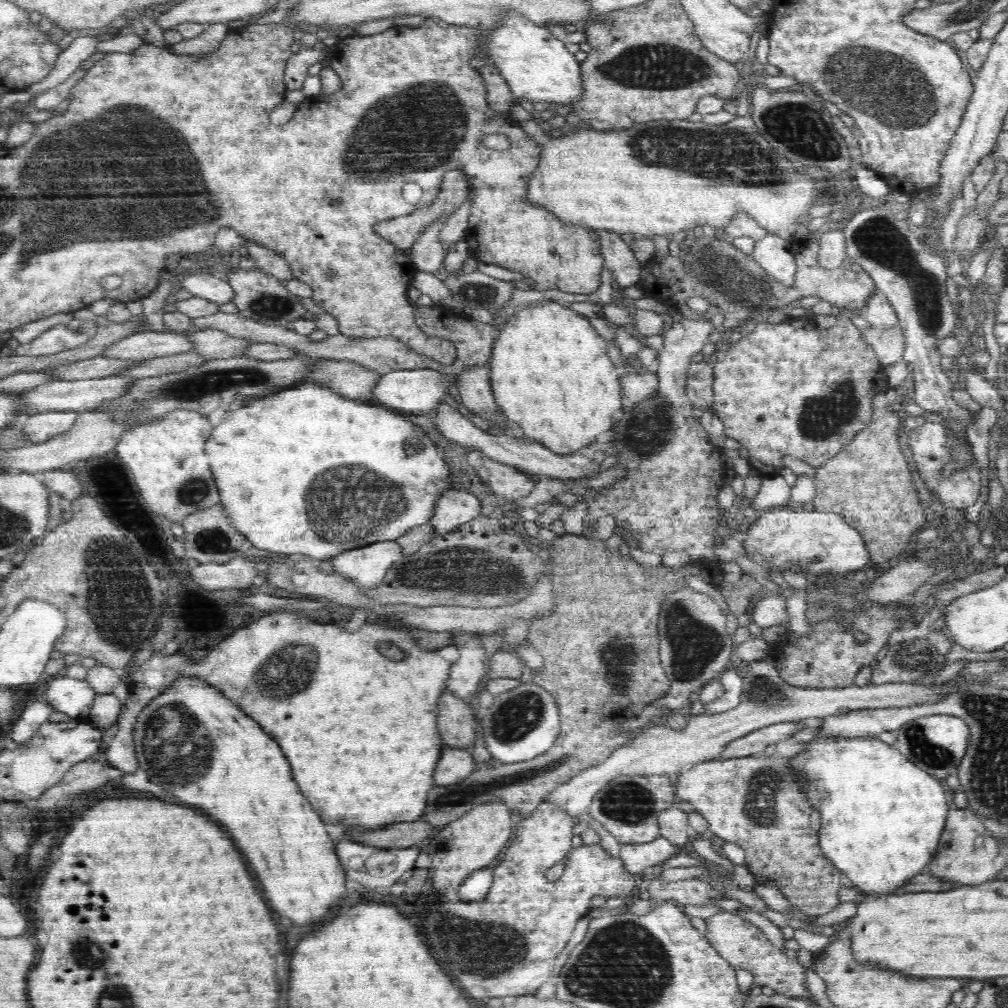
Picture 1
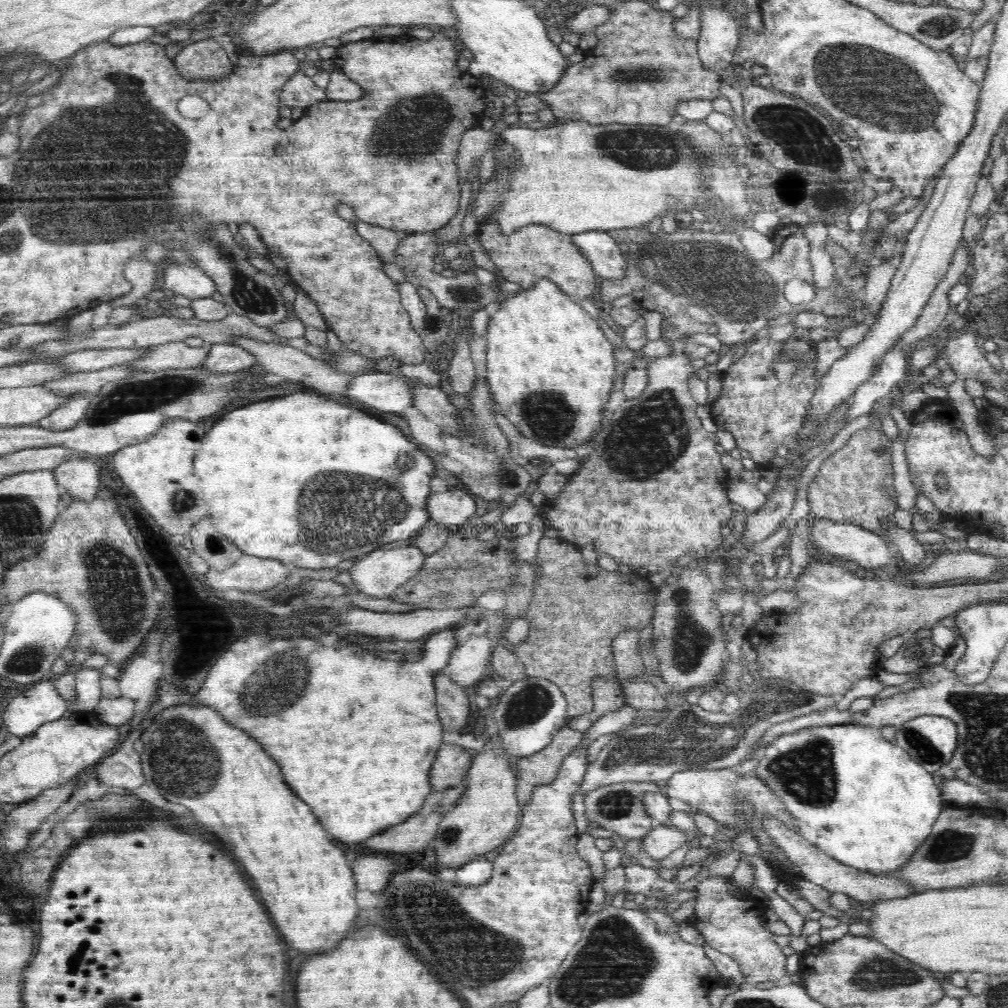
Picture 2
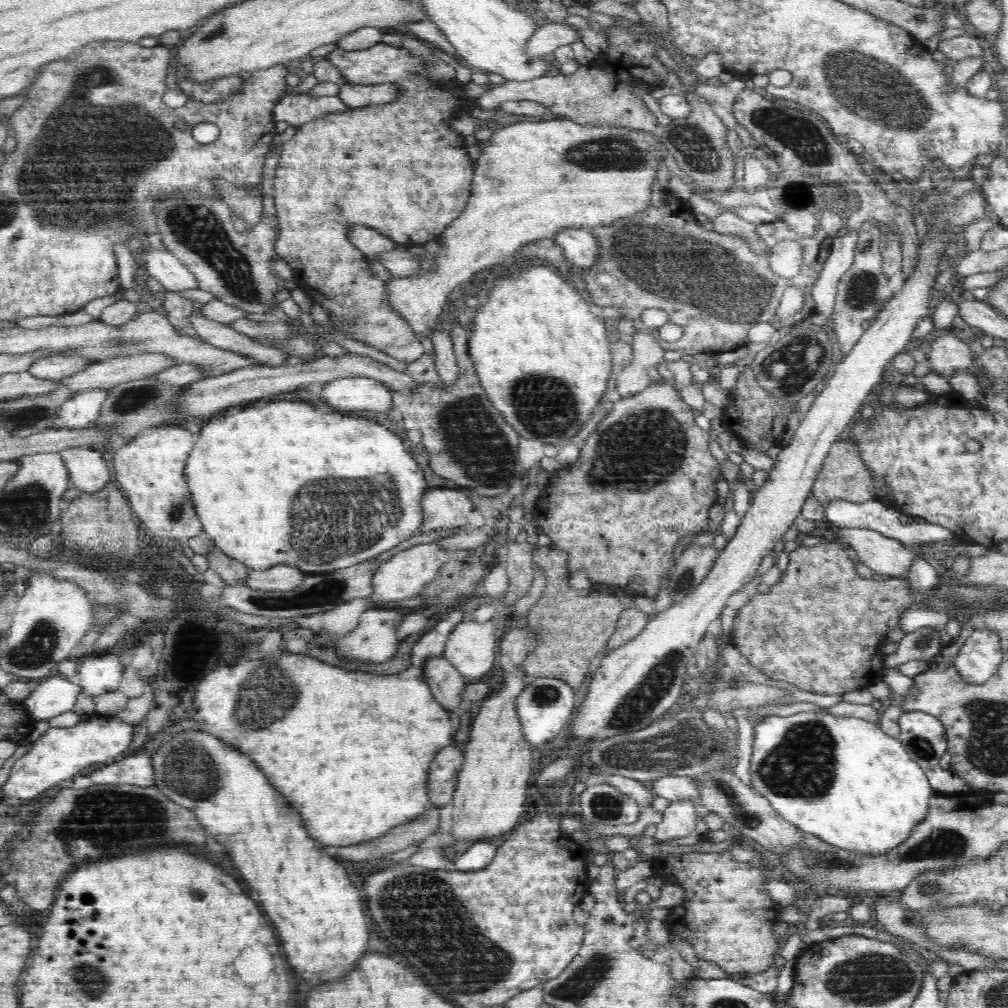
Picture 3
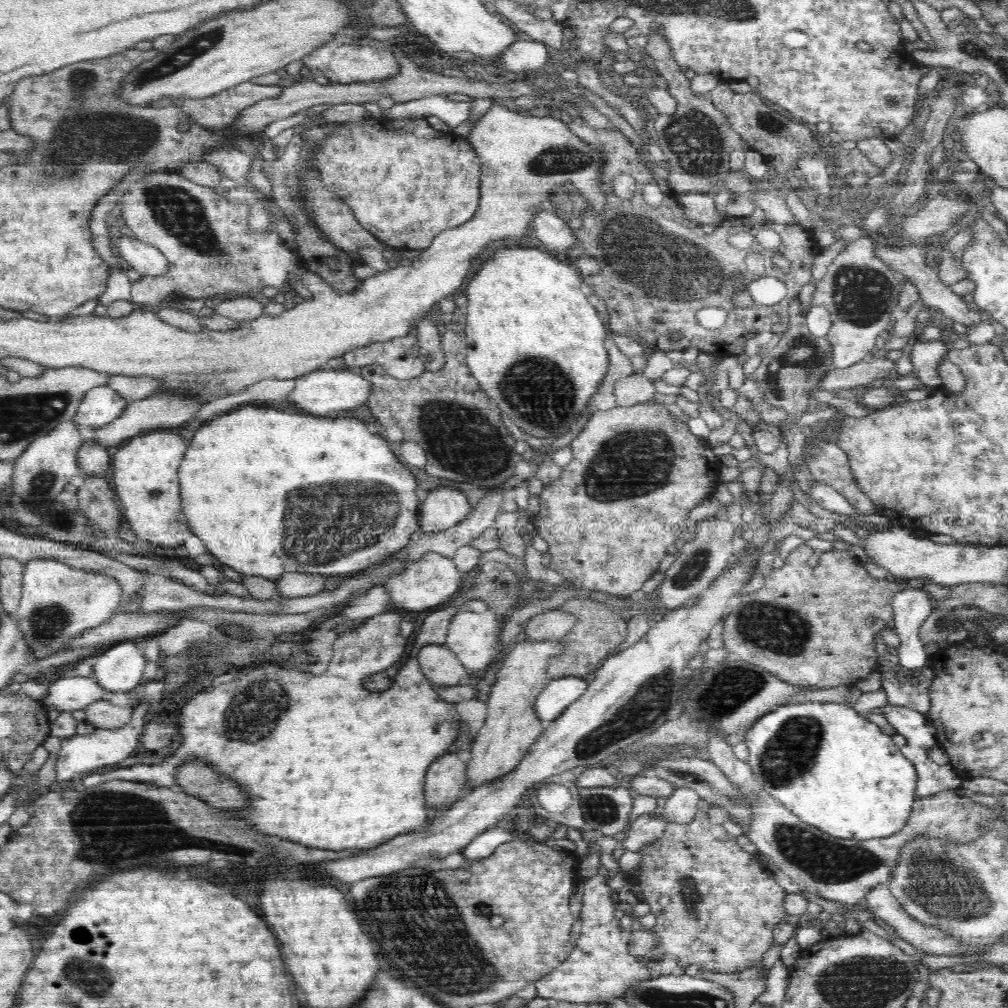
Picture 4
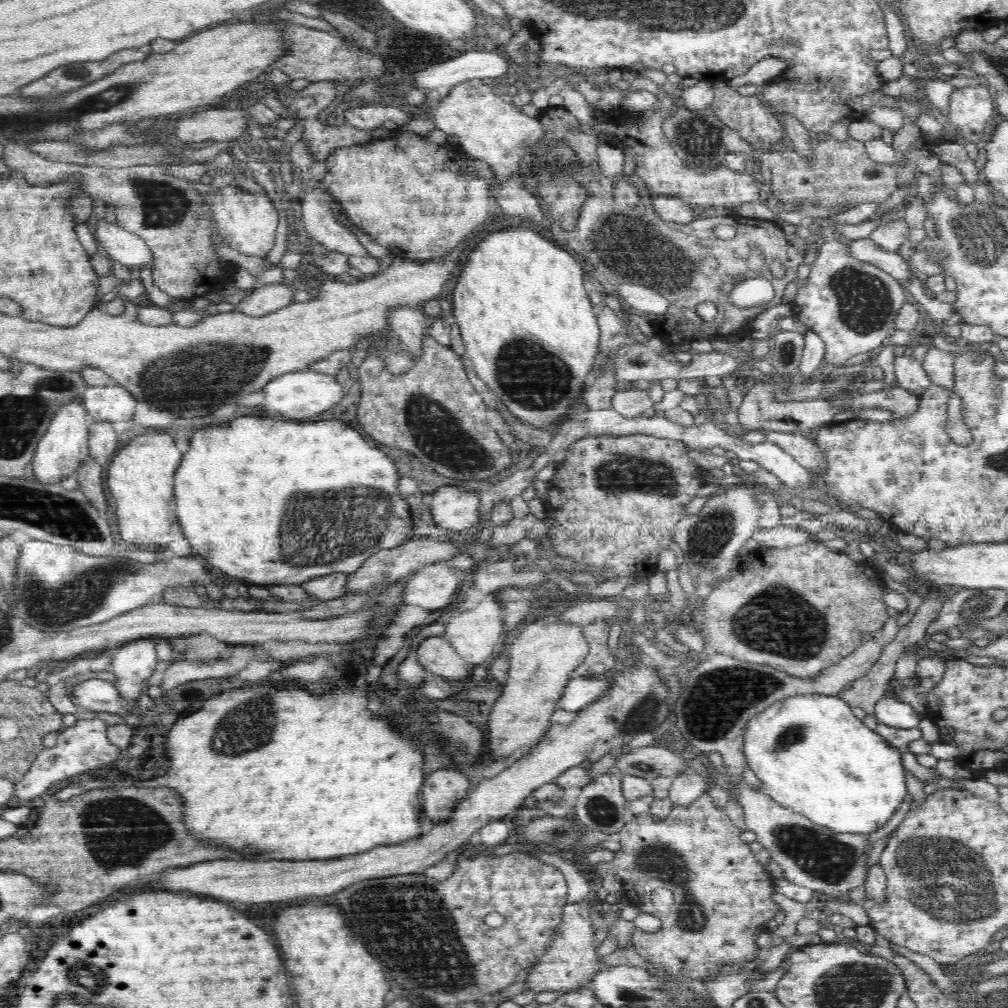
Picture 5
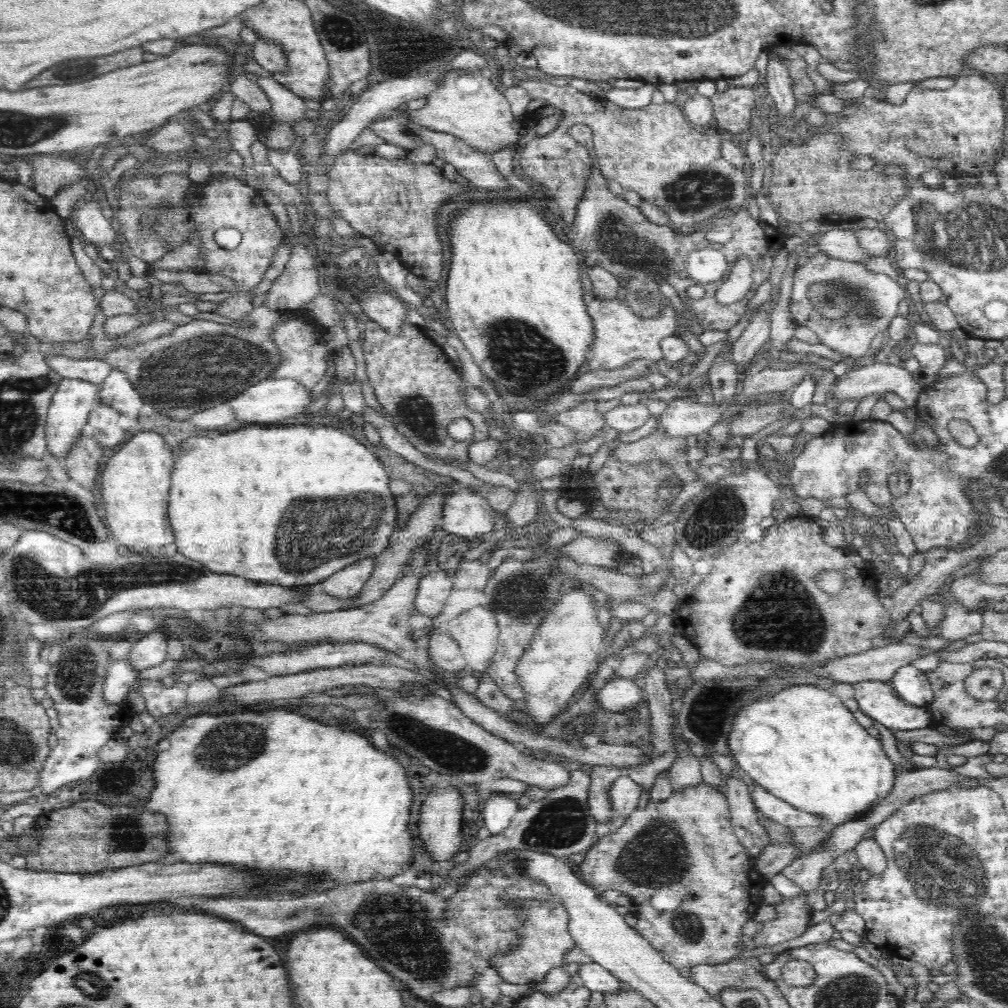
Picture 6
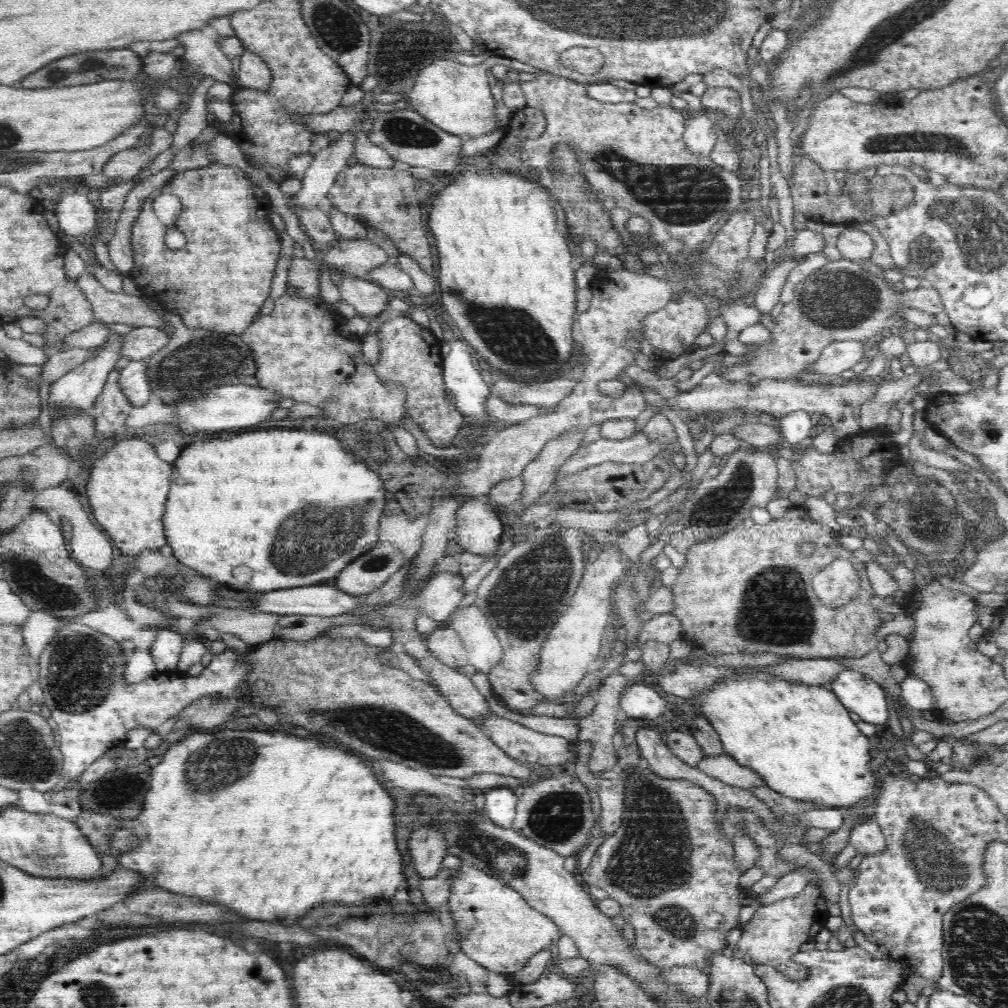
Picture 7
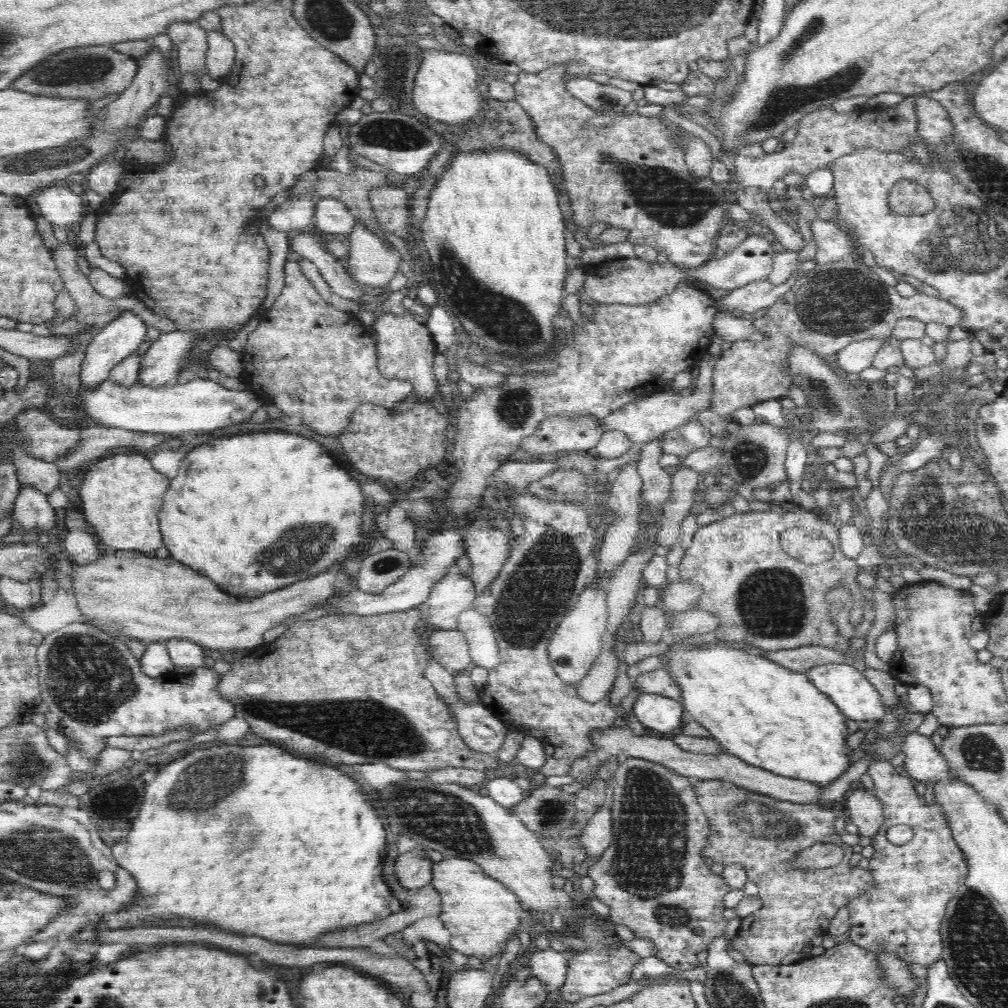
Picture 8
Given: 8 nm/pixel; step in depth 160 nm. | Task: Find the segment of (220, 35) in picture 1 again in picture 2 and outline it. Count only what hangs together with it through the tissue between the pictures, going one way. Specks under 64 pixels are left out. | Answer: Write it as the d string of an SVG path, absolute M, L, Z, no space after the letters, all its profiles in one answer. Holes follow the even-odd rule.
M203 39L182 47L173 60L178 74L186 79L218 79L230 74L234 65L214 39Z

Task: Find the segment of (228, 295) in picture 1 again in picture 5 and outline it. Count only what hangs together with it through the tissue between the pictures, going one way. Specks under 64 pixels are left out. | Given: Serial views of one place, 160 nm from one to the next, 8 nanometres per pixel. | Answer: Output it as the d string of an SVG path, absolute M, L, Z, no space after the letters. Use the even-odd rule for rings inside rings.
M103 219L94 234L102 253L108 254L114 262L139 268L153 262L154 255L144 240L126 231L120 224L111 224Z

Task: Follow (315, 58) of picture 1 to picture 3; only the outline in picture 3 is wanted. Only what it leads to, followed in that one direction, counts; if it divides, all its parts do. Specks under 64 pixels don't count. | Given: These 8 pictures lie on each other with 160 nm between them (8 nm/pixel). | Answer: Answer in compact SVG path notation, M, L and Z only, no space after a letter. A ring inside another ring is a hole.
M290 92L283 96L273 108L274 118L278 122L288 122L293 128L300 128L308 122L322 119L328 114L338 114L339 111L348 111L338 94L320 97L311 94Z

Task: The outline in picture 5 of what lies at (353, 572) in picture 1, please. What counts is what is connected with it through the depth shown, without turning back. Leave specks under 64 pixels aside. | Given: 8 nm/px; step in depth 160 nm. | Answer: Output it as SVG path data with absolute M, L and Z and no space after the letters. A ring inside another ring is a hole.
M445 560L423 566L408 578L403 601L432 611L447 606L461 585L454 571L452 563Z

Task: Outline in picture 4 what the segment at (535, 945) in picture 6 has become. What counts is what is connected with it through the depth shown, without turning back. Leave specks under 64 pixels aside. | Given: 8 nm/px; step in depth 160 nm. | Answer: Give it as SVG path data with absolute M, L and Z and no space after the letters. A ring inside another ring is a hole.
M602 873L584 880L582 898L583 905L579 914L582 926L574 950L556 970L533 982L540 998L572 1003L606 1003L610 998L624 997L628 990L651 978L650 970L644 964L640 964L636 956L628 950L630 932L622 932L618 928L618 920L612 916L614 902Z

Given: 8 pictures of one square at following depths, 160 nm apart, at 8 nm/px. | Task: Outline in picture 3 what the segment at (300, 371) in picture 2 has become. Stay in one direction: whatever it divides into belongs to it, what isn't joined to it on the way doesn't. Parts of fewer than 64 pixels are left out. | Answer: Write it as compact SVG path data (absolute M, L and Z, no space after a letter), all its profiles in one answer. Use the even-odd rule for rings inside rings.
M202 314L190 315L188 322L192 324L192 328L196 330L199 338L211 346L248 356L260 362L261 365L270 367L284 365L286 358L288 358L286 353L263 345L261 342L257 342L256 338L240 334L224 323L210 320Z

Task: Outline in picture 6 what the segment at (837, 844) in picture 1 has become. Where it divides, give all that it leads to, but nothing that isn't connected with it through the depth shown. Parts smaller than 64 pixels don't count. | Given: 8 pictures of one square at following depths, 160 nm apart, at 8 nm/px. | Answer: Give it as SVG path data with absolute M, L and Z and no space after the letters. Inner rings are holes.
M814 685L784 688L778 694L744 706L736 714L728 740L730 757L749 781L763 786L796 809L818 813L827 824L838 826L860 816L856 812L868 812L884 800L886 792L892 790L897 778L894 774L895 765L884 754L880 740L872 738L858 724L853 713L852 705L844 704L825 688Z

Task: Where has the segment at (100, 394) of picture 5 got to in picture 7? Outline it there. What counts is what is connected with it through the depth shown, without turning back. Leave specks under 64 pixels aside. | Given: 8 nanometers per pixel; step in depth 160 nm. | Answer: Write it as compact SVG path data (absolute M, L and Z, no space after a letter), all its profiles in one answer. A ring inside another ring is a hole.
M132 361L120 369L120 387L134 406L144 406L152 398L150 379L146 376L146 361Z

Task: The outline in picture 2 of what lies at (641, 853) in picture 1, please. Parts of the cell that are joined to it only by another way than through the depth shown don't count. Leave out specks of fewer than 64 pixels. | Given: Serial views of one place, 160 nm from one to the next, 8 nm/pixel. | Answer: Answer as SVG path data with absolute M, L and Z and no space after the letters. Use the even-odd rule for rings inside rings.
M661 824L656 828L650 830L650 833L643 838L642 842L642 852L645 851L648 853L648 856L654 860L660 860L662 858L666 858L670 854L670 852L674 852L674 850L678 850L678 848L682 848L682 846L687 842L689 834L682 832L682 830L672 825Z

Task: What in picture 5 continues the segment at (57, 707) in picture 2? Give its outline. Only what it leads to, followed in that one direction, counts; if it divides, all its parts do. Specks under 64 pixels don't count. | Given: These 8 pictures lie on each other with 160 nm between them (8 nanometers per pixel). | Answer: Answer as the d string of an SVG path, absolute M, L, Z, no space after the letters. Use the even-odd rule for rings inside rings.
M88 679L76 684L73 693L76 707L82 707L94 713L106 712L124 716L128 712L138 713L133 710L133 705L127 704L115 684L103 679Z

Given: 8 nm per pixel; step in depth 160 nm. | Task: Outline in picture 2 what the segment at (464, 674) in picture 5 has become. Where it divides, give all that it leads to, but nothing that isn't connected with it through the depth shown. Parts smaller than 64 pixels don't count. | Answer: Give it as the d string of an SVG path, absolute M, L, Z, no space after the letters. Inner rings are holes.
M442 670L433 678L436 692L436 706L444 726L444 732L461 732L466 728L470 715L469 698L465 690L452 681Z

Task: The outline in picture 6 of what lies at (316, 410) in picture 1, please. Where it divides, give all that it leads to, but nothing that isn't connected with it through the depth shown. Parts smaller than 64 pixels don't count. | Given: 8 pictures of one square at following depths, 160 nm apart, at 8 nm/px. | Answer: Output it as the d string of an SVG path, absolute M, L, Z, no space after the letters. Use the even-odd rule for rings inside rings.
M248 426L236 432L220 434L216 438L202 438L194 436L182 442L182 454L174 462L172 470L172 486L170 487L170 506L168 519L174 528L177 552L207 566L218 574L238 575L240 578L256 583L270 583L287 588L301 588L305 585L321 583L332 574L346 568L346 566L365 559L378 556L388 545L389 538L396 532L396 500L389 489L390 480L382 462L364 448L356 438L350 438L340 428L322 426Z

